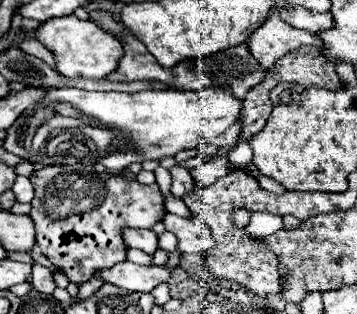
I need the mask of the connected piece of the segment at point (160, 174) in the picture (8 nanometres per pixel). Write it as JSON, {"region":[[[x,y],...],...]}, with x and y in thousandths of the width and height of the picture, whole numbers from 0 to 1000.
{"region":[[[443,529],[431,554],[437,554],[437,586],[454,605],[454,631],[471,631],[476,624],[476,548],[465,535]]]}

